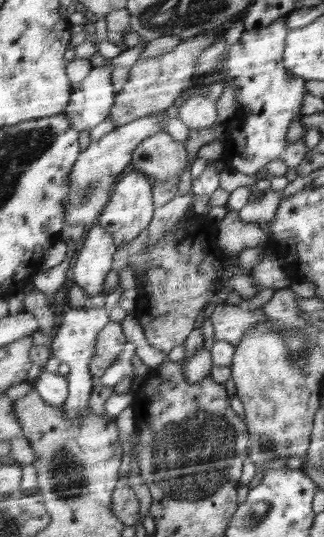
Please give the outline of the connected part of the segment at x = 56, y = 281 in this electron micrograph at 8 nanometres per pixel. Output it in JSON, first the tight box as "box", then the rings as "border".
{"box":[31,240,77,307],"border":[[[66,240],[65,243],[68,247],[68,253],[67,257],[64,259],[64,262],[56,265],[56,267],[50,270],[39,272],[31,282],[31,285],[35,288],[35,290],[46,295],[47,302],[50,307],[52,307],[54,298],[58,291],[63,287],[64,283],[68,283],[66,281],[66,276],[72,268],[72,263],[74,262],[73,259],[77,253],[77,242],[73,240]]]}

